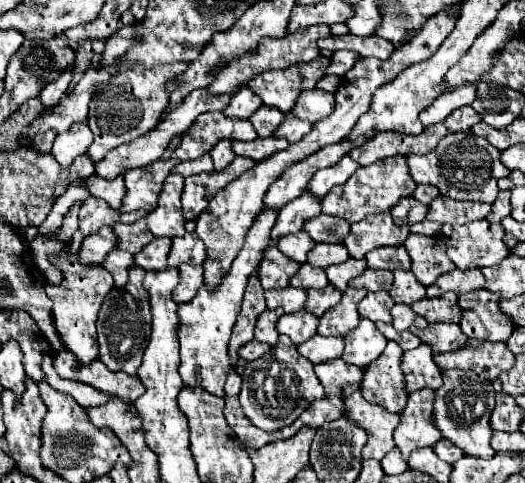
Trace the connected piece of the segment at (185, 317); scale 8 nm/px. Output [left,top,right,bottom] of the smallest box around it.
[178,208,278,396]

